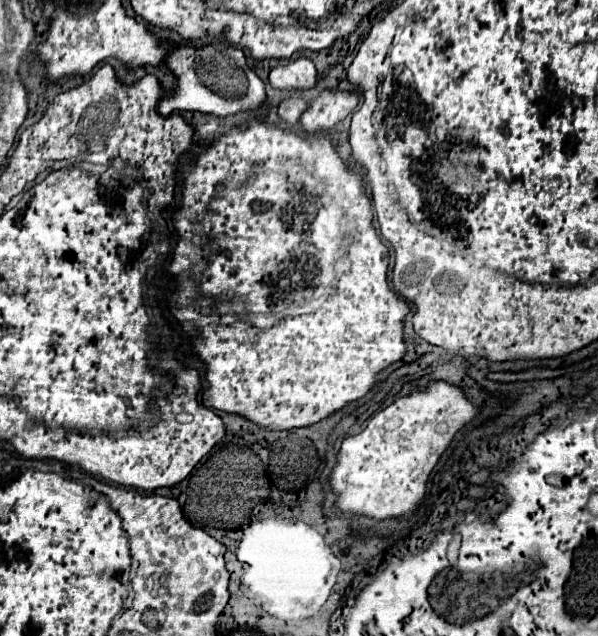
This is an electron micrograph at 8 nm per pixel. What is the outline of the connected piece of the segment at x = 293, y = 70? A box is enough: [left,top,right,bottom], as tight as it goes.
[269,58,317,92]

